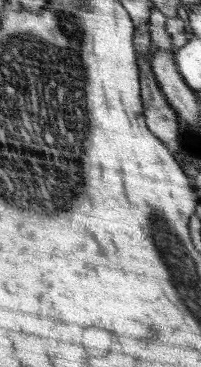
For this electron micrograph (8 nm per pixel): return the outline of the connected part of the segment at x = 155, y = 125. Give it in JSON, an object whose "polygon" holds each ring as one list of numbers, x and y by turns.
{"polygon":[[138,58,138,66,142,66,141,98,144,103,145,121,149,123,149,129,170,150,176,152,180,144,178,144,178,122,176,116,172,116,174,108,161,93,160,84,149,62,145,58]]}

